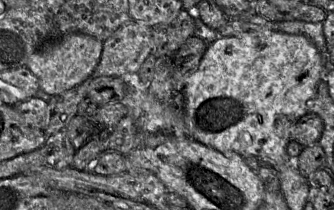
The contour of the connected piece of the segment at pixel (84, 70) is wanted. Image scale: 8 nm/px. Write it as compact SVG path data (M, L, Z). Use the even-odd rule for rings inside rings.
M70 33L44 42L29 58L26 67L37 78L39 88L50 96L63 93L85 81L97 66L103 42L83 33Z

